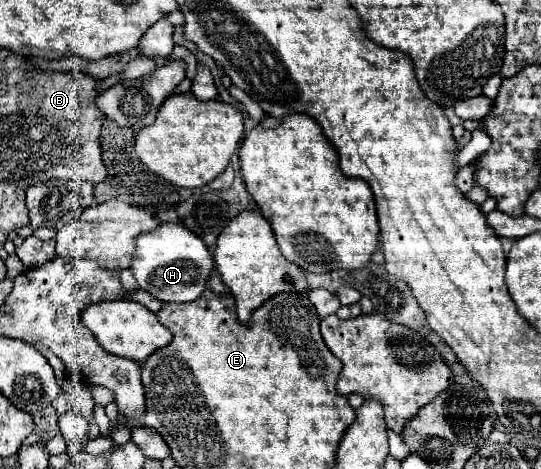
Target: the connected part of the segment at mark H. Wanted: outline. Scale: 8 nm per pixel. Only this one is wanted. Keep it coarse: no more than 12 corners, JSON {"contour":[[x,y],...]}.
{"contour":[[181,224],[137,238],[133,274],[161,302],[193,302],[215,262]]}

